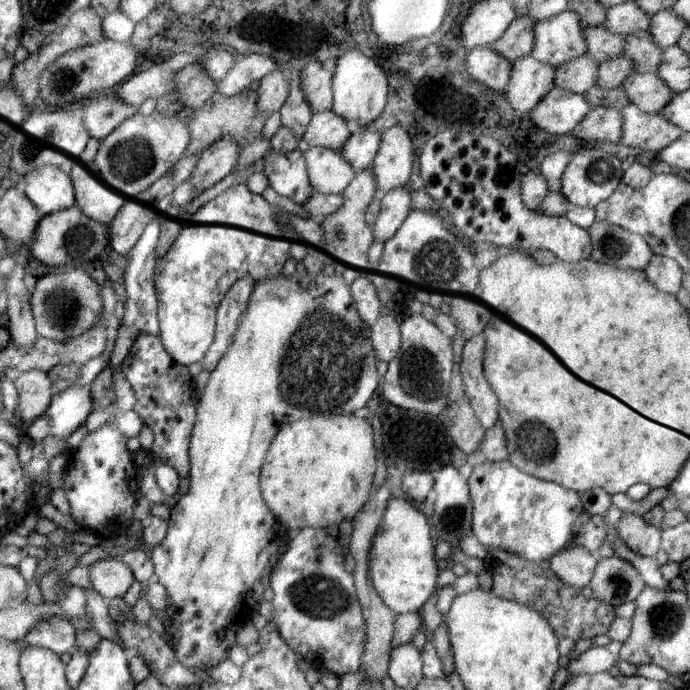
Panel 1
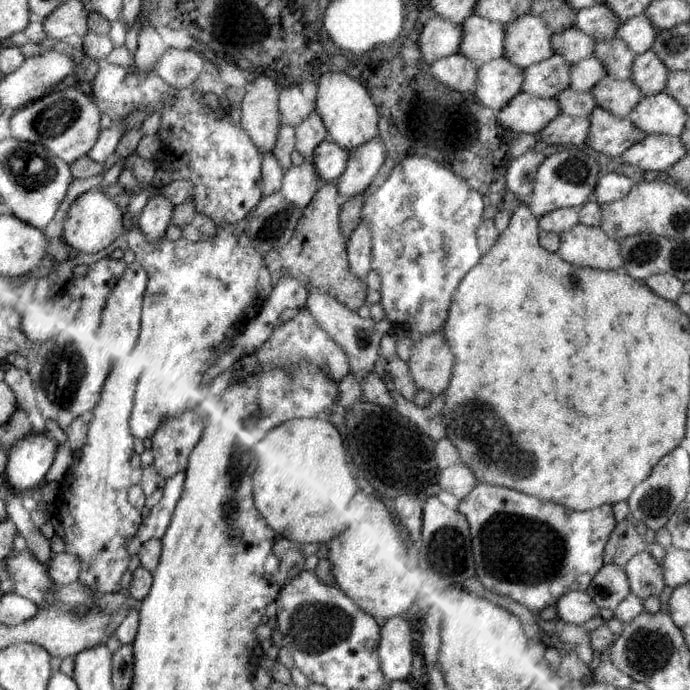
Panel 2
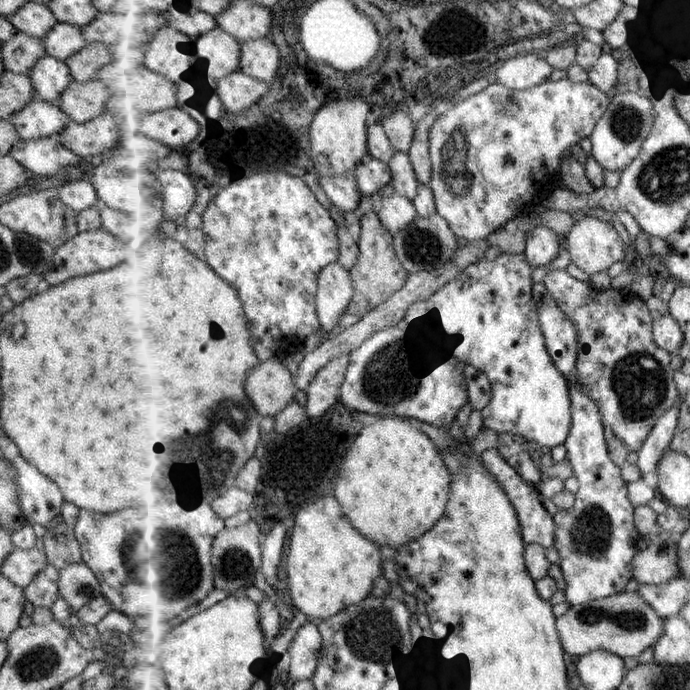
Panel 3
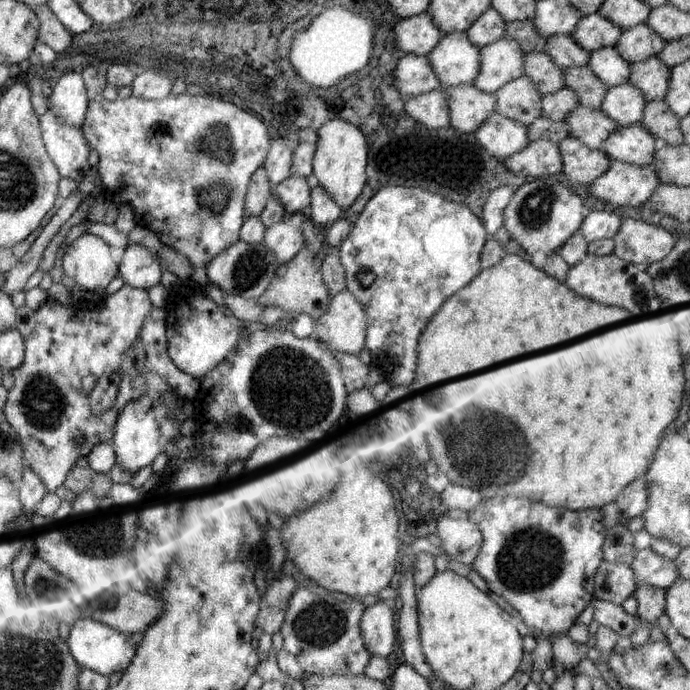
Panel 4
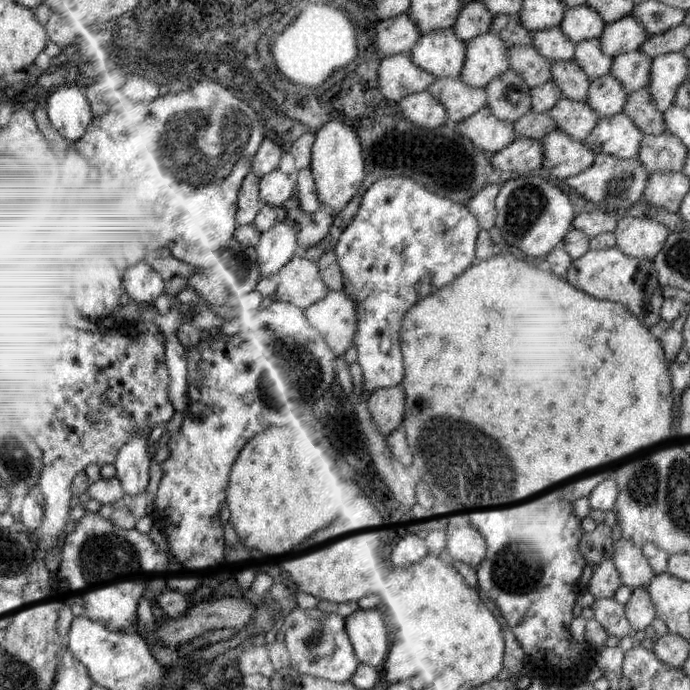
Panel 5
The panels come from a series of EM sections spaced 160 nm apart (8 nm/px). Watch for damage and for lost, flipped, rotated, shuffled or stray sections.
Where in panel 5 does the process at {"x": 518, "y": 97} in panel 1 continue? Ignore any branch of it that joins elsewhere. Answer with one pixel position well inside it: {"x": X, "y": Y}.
{"x": 461, "y": 102}

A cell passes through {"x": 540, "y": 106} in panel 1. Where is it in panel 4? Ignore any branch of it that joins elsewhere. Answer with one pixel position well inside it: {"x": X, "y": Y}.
{"x": 500, "y": 137}

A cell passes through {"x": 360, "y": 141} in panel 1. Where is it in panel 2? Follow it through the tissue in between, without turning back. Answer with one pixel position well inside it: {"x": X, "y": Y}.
{"x": 330, "y": 161}

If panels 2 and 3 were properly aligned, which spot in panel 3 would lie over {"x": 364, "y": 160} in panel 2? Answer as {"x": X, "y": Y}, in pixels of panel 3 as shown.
{"x": 321, "y": 168}

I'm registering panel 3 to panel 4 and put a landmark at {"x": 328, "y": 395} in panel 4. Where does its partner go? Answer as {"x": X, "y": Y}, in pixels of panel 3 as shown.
{"x": 361, "y": 381}

